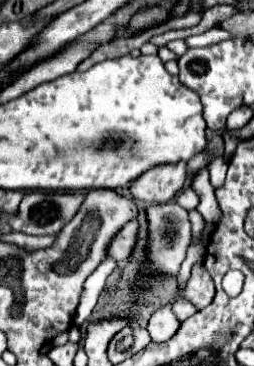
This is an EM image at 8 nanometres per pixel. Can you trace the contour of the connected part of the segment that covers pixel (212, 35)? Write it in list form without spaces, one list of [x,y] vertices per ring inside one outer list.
[[[215,27],[215,29],[209,29],[209,31],[205,31],[205,33],[201,33],[201,35],[191,35],[191,37],[187,37],[185,39],[185,43],[187,45],[197,45],[197,47],[207,47],[207,45],[213,45],[213,43],[219,43],[221,39],[231,39],[233,35],[229,33],[229,31],[223,31],[223,29],[219,29],[219,27]]]

